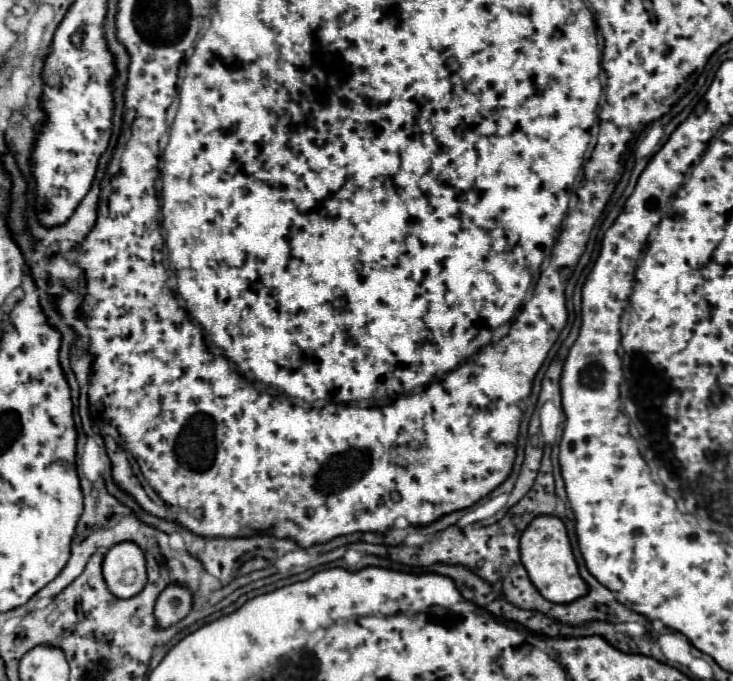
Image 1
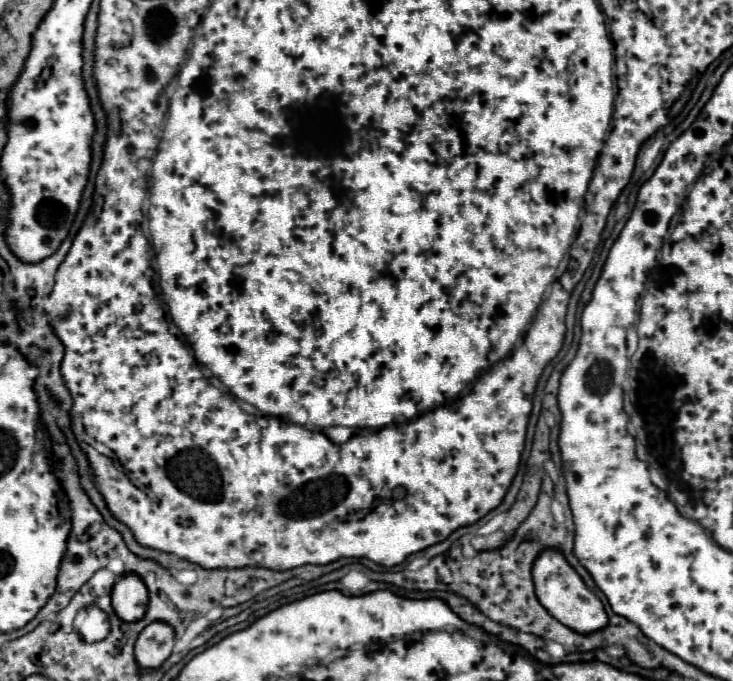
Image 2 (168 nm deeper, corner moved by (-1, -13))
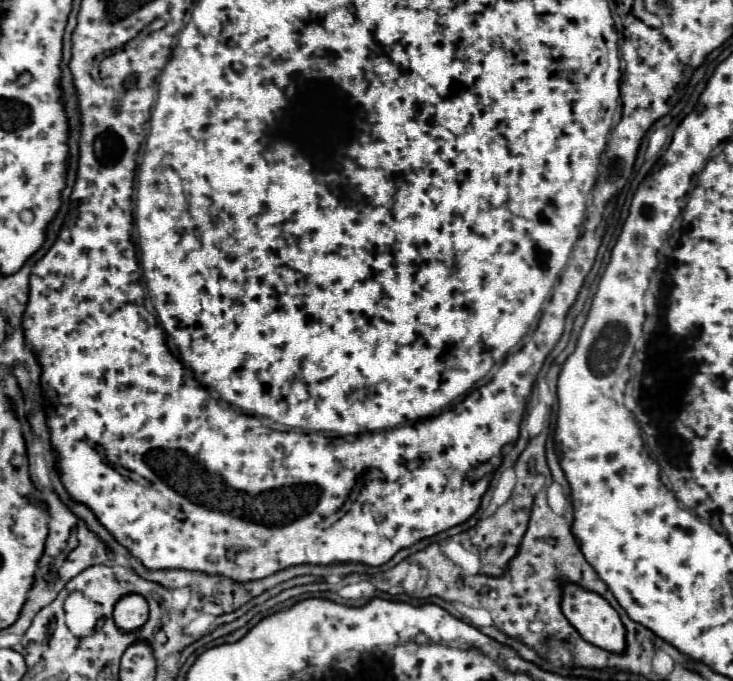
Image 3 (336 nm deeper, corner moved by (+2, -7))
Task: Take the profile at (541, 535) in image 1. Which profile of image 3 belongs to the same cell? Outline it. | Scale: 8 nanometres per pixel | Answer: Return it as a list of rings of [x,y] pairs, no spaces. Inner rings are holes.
[[[565,585],[565,593],[561,593],[561,611],[569,617],[569,623],[581,633],[581,637],[601,649],[623,653],[625,649],[625,627],[619,619],[619,613],[597,593],[581,589],[581,585]]]

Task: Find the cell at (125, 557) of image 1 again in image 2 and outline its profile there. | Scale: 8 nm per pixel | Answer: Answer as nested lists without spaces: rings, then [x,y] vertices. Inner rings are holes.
[[[128,573],[116,581],[112,589],[112,607],[114,613],[126,623],[140,621],[146,615],[148,589],[138,575]]]

